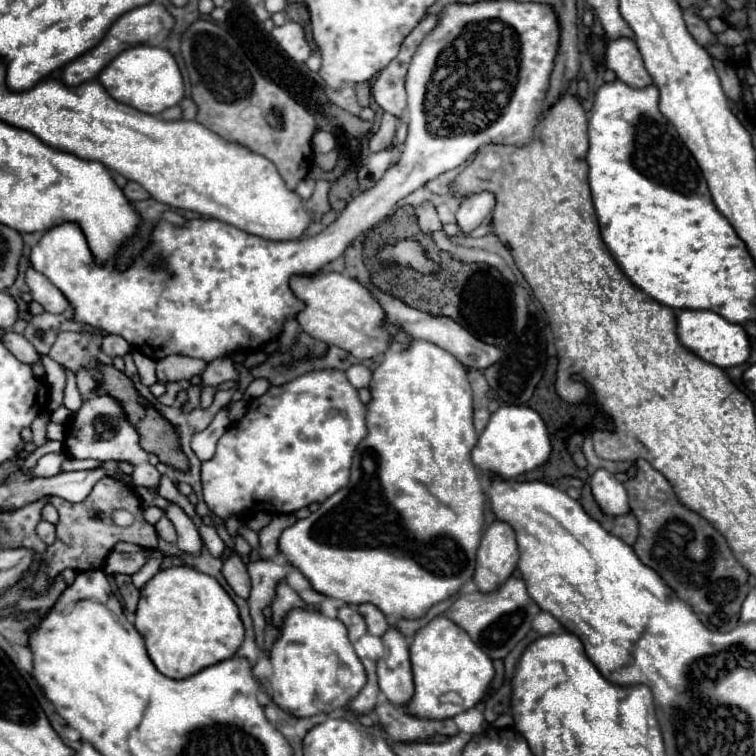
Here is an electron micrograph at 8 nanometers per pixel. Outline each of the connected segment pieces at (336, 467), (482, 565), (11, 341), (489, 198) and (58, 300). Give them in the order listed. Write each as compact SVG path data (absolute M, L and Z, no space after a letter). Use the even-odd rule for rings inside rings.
M313 370L285 386L269 388L251 402L259 404L251 406L251 410L247 410L247 414L219 438L215 456L201 462L203 498L215 516L229 520L231 516L241 516L243 510L245 518L257 512L291 514L313 502L325 502L331 494L347 486L351 458L359 442L367 436L367 426L365 406L343 372Z
M493 522L481 538L473 582L479 592L497 590L515 570L519 560L515 534L509 524Z
M7 332L5 338L3 338L3 344L5 344L5 348L7 348L17 360L21 360L21 362L25 362L25 364L29 364L29 366L33 366L35 362L41 362L41 354L39 354L39 352L33 348L33 344L31 344L25 336L21 336L21 334Z
M481 192L469 198L463 198L455 214L459 230L463 234L469 234L475 228L479 228L491 216L493 206L495 206L495 196L491 192Z
M29 268L25 278L27 278L27 286L33 294L33 300L37 300L47 312L63 314L69 308L69 300L65 298L65 294L57 286L53 286L43 274Z

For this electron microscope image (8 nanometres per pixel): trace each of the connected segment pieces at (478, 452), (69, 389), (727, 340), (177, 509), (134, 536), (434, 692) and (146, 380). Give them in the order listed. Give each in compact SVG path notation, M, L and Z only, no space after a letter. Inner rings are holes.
M501 406L497 412L493 412L487 428L479 436L479 442L471 452L473 464L483 474L495 472L507 480L515 478L517 474L535 470L537 466L543 466L549 460L549 456L551 456L551 442L547 426L543 418L527 406Z
M65 370L65 374L67 374L67 386L65 386L63 406L65 406L67 410L71 410L71 412L77 412L77 410L81 408L81 404L83 404L83 396L81 396L81 392L79 392L79 388L77 388L75 374L69 372L69 370Z
M681 310L677 312L677 334L681 344L703 358L709 364L715 364L719 368L731 368L739 366L749 358L749 338L739 324L731 324L719 314L711 310Z
M169 502L169 506L165 508L165 516L173 522L173 526L177 530L177 546L179 546L179 550L183 550L187 554L199 554L201 548L203 548L203 542L201 542L197 526L185 514L185 510L181 506L177 506L175 502Z
M109 476L101 478L93 486L91 494L79 504L71 504L71 502L59 498L59 496L51 496L51 504L59 510L57 540L43 554L43 562L41 562L43 568L37 574L37 580L33 584L33 590L31 590L33 594L39 592L39 590L45 590L45 578L47 578L47 582L53 582L57 578L57 574L61 574L65 568L73 568L77 572L103 568L103 562L105 562L107 554L113 550L113 546L117 542L137 544L137 546L141 546L145 550L155 550L157 548L155 528L143 520L141 500L135 496L135 492L131 488L121 486L117 480L113 480ZM117 508L125 508L135 516L135 522L129 528L119 528L119 526L113 524L111 514Z
M435 616L429 624L419 628L413 636L409 654L415 678L415 692L403 708L415 718L445 720L467 712L483 698L489 682L495 676L491 658L479 646L475 646L467 632L461 630L447 616Z
M134 351L132 354L134 363L138 369L140 381L145 386L151 386L157 382L155 372L155 361L141 354L140 351Z

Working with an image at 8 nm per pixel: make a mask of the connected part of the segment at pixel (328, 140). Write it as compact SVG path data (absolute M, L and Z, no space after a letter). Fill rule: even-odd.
M317 130L311 144L313 144L313 152L315 154L325 154L325 152L331 152L335 148L335 136L329 134L329 132Z

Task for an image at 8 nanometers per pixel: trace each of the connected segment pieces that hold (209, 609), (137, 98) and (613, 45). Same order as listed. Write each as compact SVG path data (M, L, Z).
M191 566L159 570L143 586L135 628L143 636L155 668L175 680L189 678L207 666L233 658L245 634L231 596L215 578L197 572Z
M133 46L123 50L101 70L99 82L117 102L133 106L145 114L161 114L163 110L177 106L183 98L183 78L179 66L171 52L159 46Z
M615 38L609 40L607 50L605 50L605 64L609 70L615 72L615 76L635 88L643 88L649 86L653 80L647 74L641 54L635 46L635 42L631 38Z

